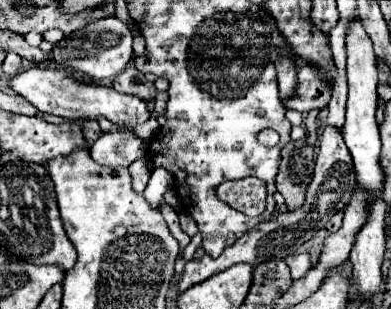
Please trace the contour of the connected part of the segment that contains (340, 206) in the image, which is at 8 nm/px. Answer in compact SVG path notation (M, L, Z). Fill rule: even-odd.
M325 127L323 137L319 141L315 173L307 187L305 203L291 213L285 213L281 217L271 217L269 221L257 223L251 231L247 231L241 239L237 239L235 245L227 247L221 253L221 257L217 257L217 259L211 259L209 255L205 255L199 261L187 261L187 269L181 277L179 291L185 291L185 289L209 279L211 275L221 273L227 267L237 265L237 263L259 265L269 259L287 259L291 253L295 253L297 247L307 243L311 237L315 237L315 233L327 225L327 219L333 213L345 209L345 205L351 199L353 189L355 189L355 169L351 167L351 153L347 151L347 147L343 147L343 135L335 127Z

